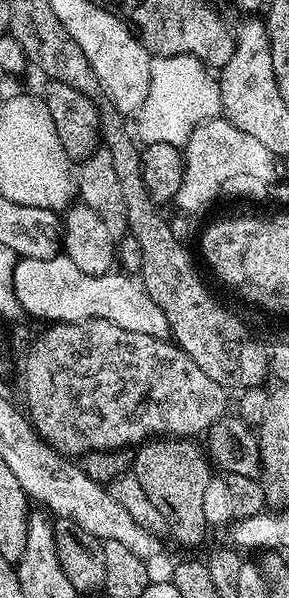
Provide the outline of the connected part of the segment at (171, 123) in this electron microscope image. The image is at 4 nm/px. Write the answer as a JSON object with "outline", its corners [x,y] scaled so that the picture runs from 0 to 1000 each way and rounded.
{"outline":[[[557,92],[522,100],[522,135],[509,164],[474,187],[495,204],[512,234],[630,241],[675,212],[765,186],[758,149],[740,130],[716,127],[720,114],[678,92]]]}

